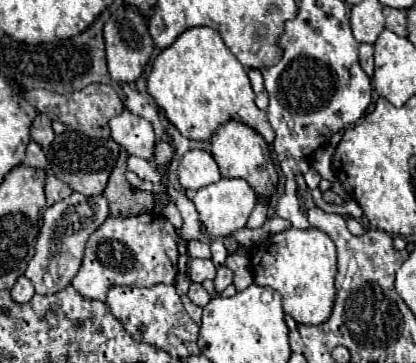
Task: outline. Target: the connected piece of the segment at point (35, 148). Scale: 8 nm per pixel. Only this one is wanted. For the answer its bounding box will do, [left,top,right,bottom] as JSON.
[24,140,48,168]

